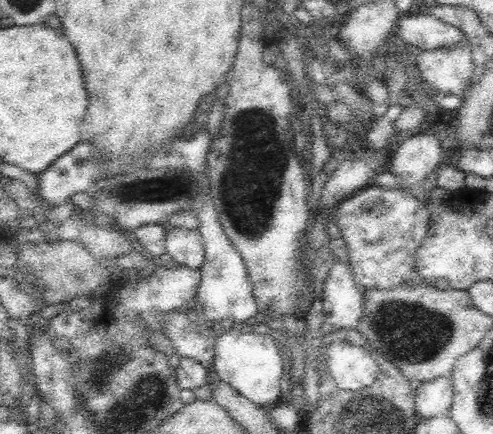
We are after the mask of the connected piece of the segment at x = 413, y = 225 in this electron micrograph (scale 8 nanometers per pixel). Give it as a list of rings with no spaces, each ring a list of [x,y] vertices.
[[[371,183],[342,200],[331,212],[331,216],[331,220],[337,224],[345,240],[350,253],[349,266],[359,288],[392,289],[406,283],[408,276],[413,272],[416,252],[426,238],[431,222],[431,214],[424,202],[418,200],[404,187],[391,189]]]

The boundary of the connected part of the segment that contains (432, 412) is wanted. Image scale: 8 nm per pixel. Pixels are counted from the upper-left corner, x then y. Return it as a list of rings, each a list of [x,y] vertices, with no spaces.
[[[440,377],[423,382],[415,392],[415,410],[418,418],[450,414],[453,404],[451,377]]]

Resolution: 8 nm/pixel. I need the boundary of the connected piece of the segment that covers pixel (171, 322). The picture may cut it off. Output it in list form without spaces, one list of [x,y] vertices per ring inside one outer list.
[[[182,311],[171,312],[166,320],[166,338],[170,339],[178,356],[192,358],[211,370],[218,335],[214,334],[214,328],[206,330],[204,326],[200,328]]]

